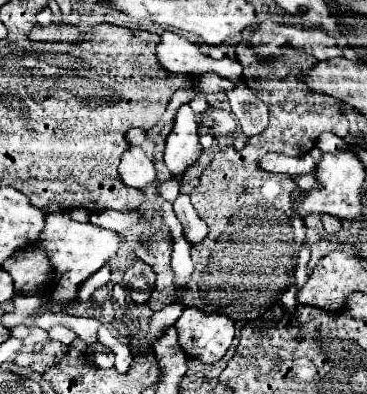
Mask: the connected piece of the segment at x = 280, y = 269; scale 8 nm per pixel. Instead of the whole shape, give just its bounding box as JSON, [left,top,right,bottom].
[181,43,349,321]

